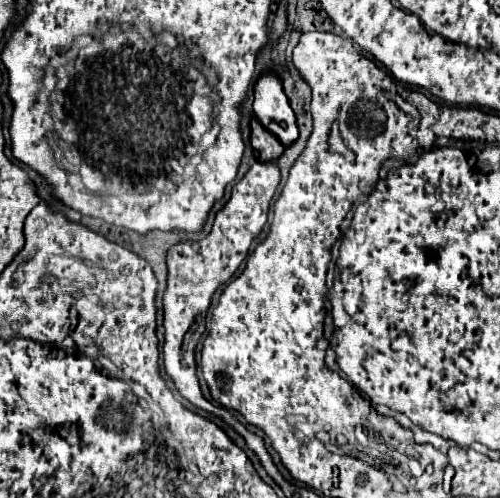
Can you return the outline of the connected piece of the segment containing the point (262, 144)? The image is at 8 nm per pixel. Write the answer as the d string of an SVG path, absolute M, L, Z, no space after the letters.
M252 119L250 127L252 127L250 143L252 143L252 147L254 147L256 155L258 155L258 161L260 163L276 161L284 153L282 143L278 143L278 139L274 139L274 135L270 135L256 119Z

